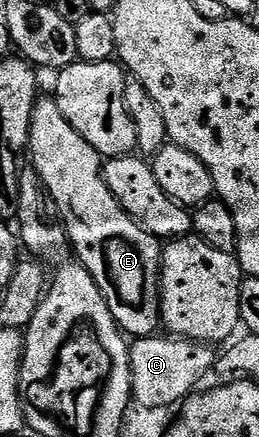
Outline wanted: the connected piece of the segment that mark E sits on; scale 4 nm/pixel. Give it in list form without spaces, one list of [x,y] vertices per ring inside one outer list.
[[[43,96],[36,101],[33,120],[31,121],[31,141],[29,143],[30,165],[39,174],[45,184],[49,196],[57,204],[63,222],[67,225],[67,236],[71,243],[74,257],[93,276],[97,288],[101,288],[101,296],[105,296],[105,304],[109,304],[109,312],[113,312],[113,320],[119,325],[124,335],[132,339],[150,338],[161,326],[161,242],[149,232],[142,230],[117,204],[113,192],[103,179],[104,163],[97,153],[61,116],[61,108],[57,108],[54,97]]]

